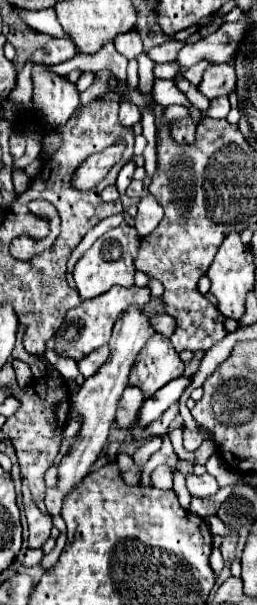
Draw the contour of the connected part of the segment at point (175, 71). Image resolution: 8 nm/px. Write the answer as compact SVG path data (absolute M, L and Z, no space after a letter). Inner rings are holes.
M171 62L171 64L155 64L155 78L165 78L165 80L175 80L181 76L181 66Z

